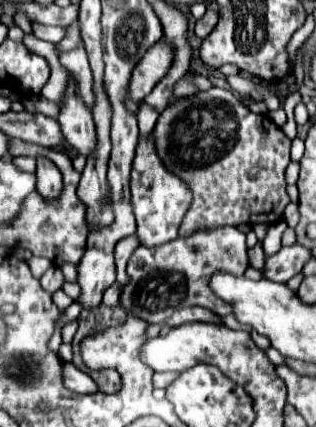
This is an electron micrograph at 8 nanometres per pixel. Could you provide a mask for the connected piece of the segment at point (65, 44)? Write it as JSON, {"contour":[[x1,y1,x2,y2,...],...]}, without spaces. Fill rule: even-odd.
{"contour":[[74,20,68,28,66,28,66,36,62,42,58,42,58,56,68,52,68,50,74,50,78,44,82,44,82,36,80,36,80,26,78,26,78,20]]}

